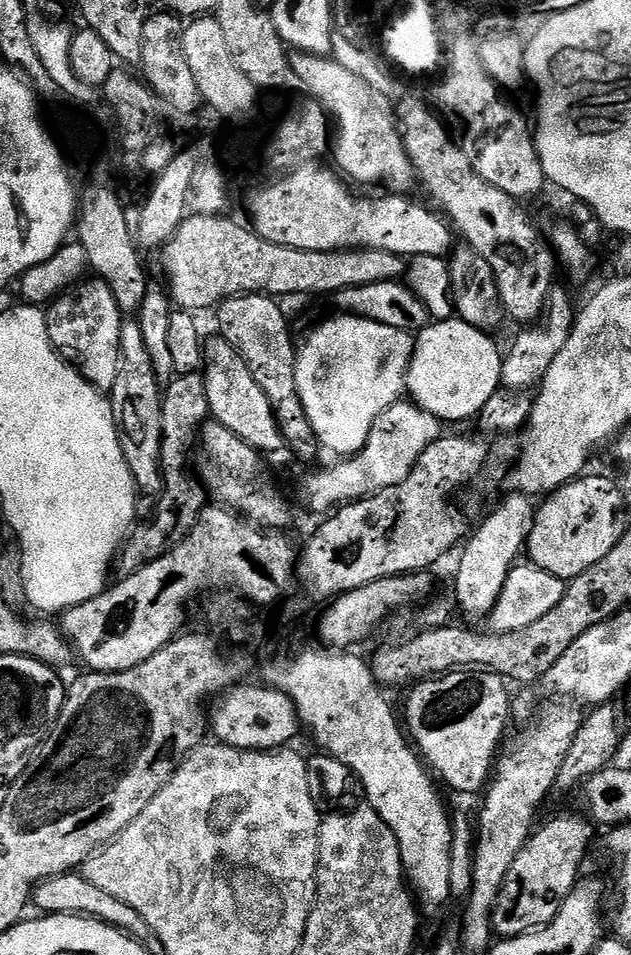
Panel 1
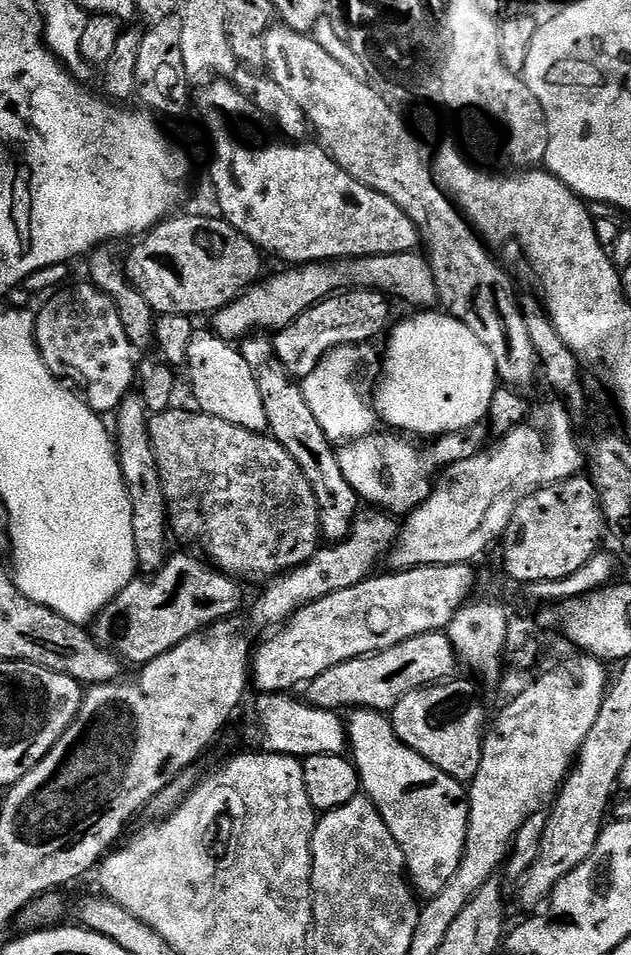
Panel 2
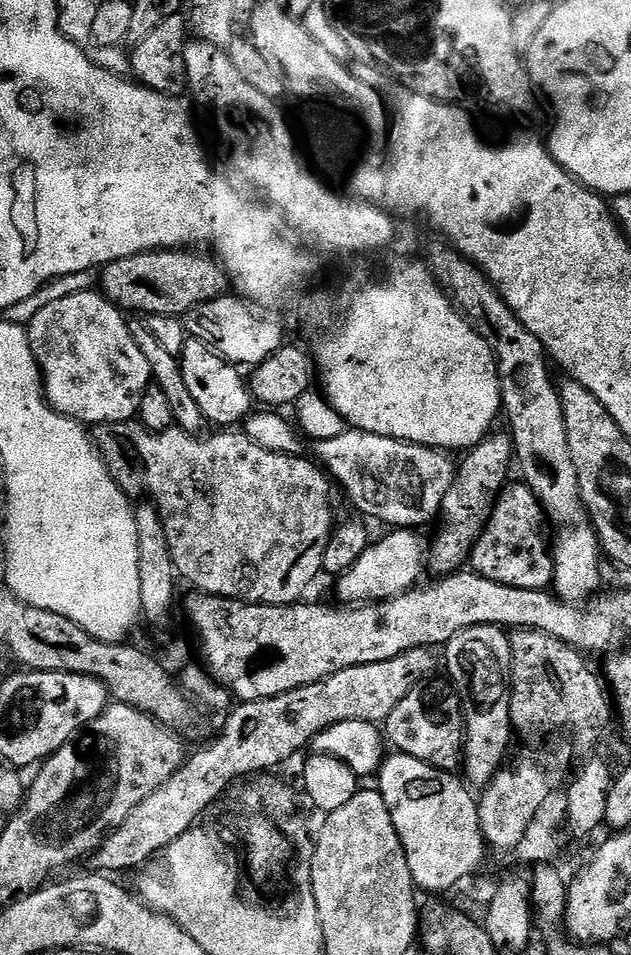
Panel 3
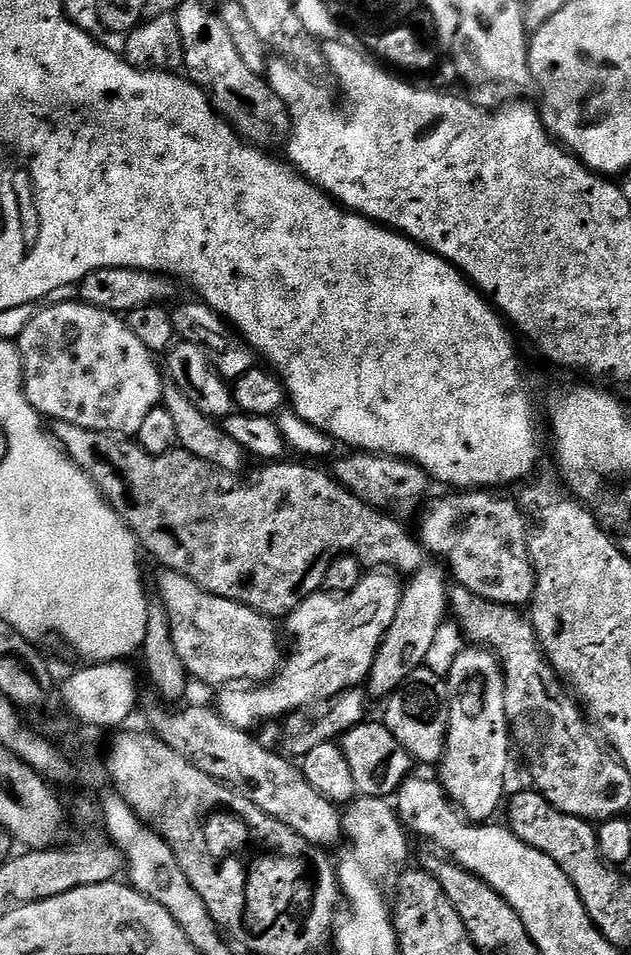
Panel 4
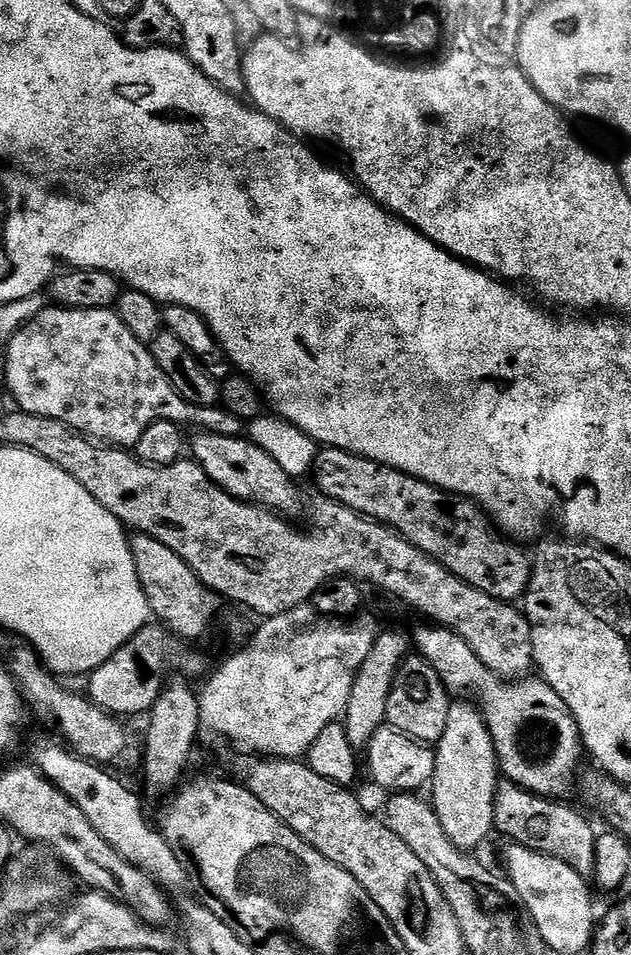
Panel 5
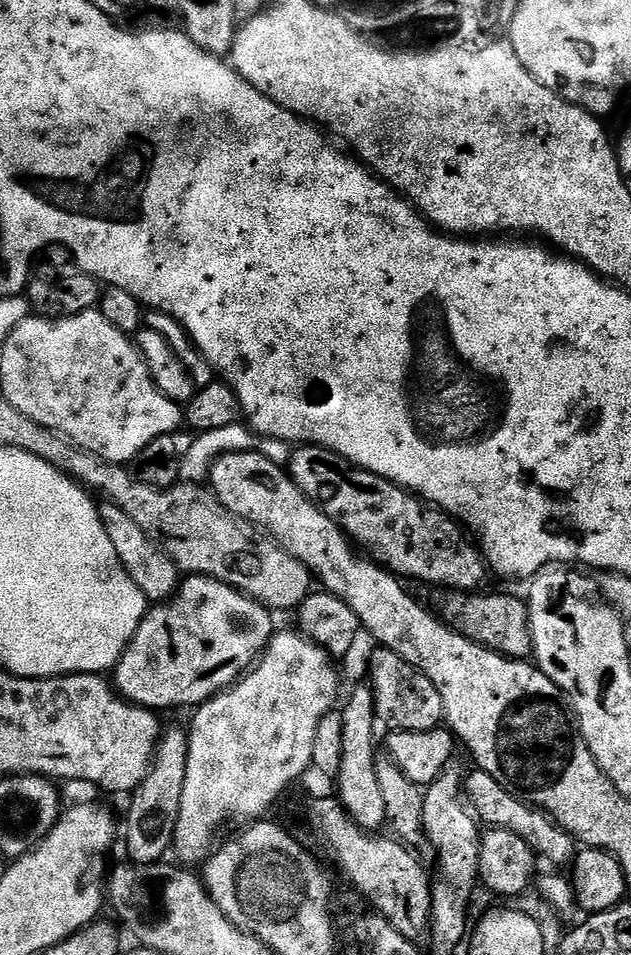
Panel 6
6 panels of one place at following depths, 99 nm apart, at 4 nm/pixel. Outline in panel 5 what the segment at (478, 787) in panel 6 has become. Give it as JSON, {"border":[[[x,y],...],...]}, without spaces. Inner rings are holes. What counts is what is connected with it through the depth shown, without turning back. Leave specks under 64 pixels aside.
{"border":[[[507,782],[497,783],[496,793],[494,794],[494,822],[496,823],[495,831],[497,833],[501,832],[501,834],[506,838],[505,841],[511,842],[513,844],[521,844],[523,848],[529,848],[535,852],[541,852],[550,858],[558,858],[558,862],[566,862],[566,866],[570,866],[576,870],[580,876],[585,878],[591,877],[593,875],[592,867],[594,866],[594,850],[596,849],[596,838],[598,835],[597,829],[592,829],[591,822],[588,821],[582,813],[575,812],[575,810],[572,809],[570,805],[564,803],[568,802],[561,802],[559,799],[549,798],[547,796],[536,796],[533,794],[533,792],[528,792],[525,790],[525,788],[520,788],[516,784],[510,784]]]}

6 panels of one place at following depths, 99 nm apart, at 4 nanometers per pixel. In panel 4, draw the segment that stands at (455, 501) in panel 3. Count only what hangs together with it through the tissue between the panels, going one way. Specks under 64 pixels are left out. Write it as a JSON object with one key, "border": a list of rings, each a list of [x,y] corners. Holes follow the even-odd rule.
{"border":[[[426,562],[417,572],[411,573],[409,580],[412,581],[403,585],[398,614],[378,646],[378,654],[366,681],[367,695],[372,698],[387,698],[415,677],[412,675],[431,654],[436,644],[436,635],[444,624],[444,612],[446,616],[450,608],[450,576],[443,563]]]}

